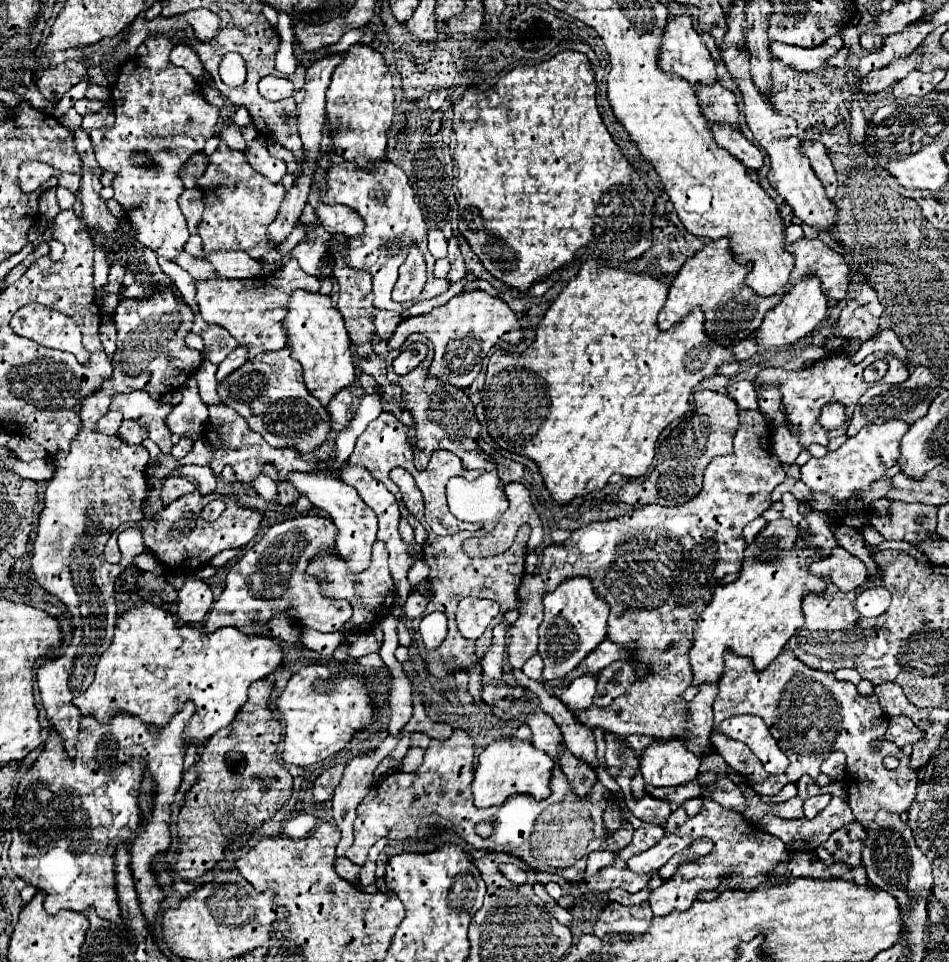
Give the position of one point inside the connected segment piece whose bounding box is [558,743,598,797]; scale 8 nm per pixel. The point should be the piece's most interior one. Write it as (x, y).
(580, 775)

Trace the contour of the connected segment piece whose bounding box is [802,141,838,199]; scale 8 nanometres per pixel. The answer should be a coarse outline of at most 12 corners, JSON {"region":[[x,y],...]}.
{"region":[[804,141],[802,153],[834,199],[838,181],[826,147]]}

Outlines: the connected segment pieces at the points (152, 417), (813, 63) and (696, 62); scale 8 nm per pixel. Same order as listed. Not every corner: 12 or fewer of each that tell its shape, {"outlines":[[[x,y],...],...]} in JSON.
{"outlines":[[[146,391],[112,397],[110,411],[148,427],[148,438],[170,456],[164,417],[172,405]],[[842,33],[806,49],[770,43],[786,65],[802,71],[824,69],[844,45]],[[668,15],[658,49],[664,73],[712,83],[714,59],[690,15]]]}

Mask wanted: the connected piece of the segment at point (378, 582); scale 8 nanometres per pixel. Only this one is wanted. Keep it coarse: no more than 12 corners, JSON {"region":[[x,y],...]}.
{"region":[[376,541],[366,571],[318,553],[306,573],[354,615],[342,635],[368,633],[394,607],[386,547]]}

